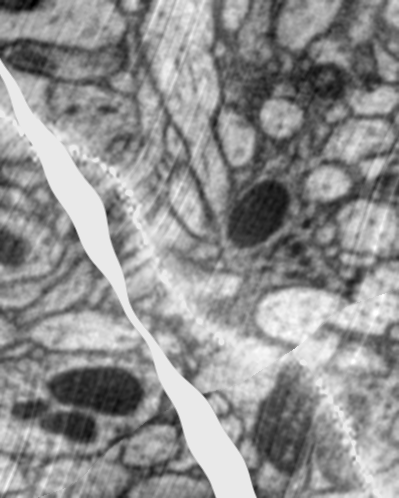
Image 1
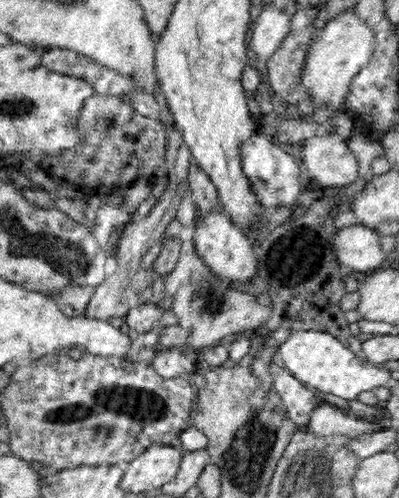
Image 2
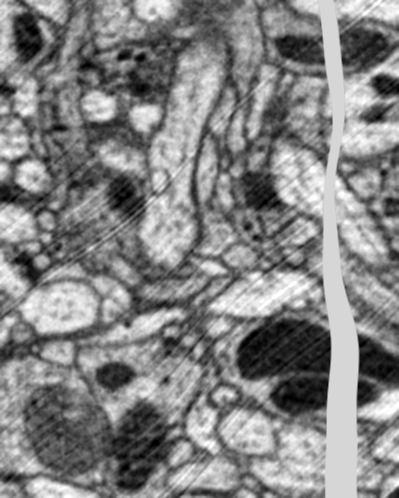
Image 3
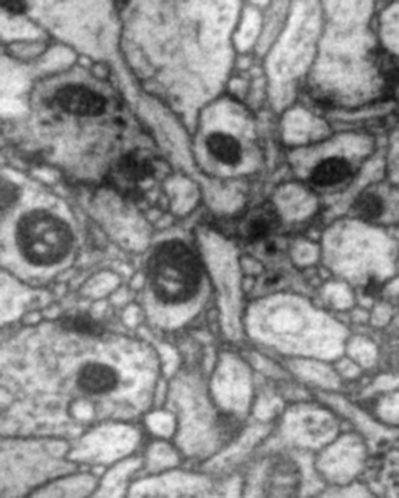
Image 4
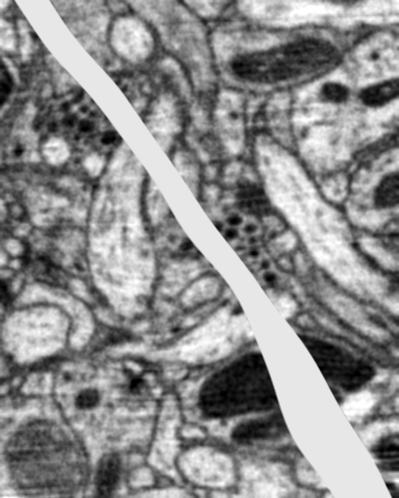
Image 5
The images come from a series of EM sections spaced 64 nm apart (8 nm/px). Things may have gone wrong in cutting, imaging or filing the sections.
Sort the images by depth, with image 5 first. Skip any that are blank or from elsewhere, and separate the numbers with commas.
5, 3, 1, 2, 4

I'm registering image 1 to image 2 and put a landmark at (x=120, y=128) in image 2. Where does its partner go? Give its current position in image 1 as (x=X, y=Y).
(x=91, y=103)

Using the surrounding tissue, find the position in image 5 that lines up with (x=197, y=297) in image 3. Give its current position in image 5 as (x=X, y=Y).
(x=154, y=339)

